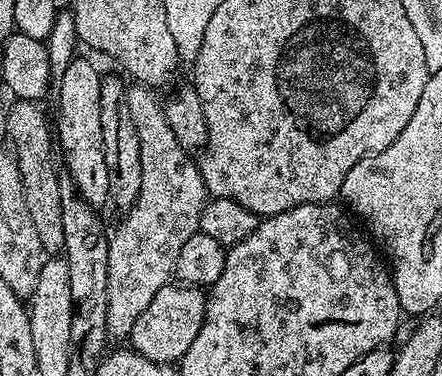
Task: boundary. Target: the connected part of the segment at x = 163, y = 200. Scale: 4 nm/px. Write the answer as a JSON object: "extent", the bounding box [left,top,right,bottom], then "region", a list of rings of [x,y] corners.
{"extent":[106,85,208,340],"region":[[[145,85],[127,90],[142,166],[139,197],[125,212],[126,220],[109,236],[106,334],[122,340],[132,333],[136,317],[148,309],[152,297],[175,278],[176,257],[180,257],[184,241],[197,233],[202,204],[208,198],[197,162],[176,141],[168,117],[164,117],[163,100],[154,95]]]}

